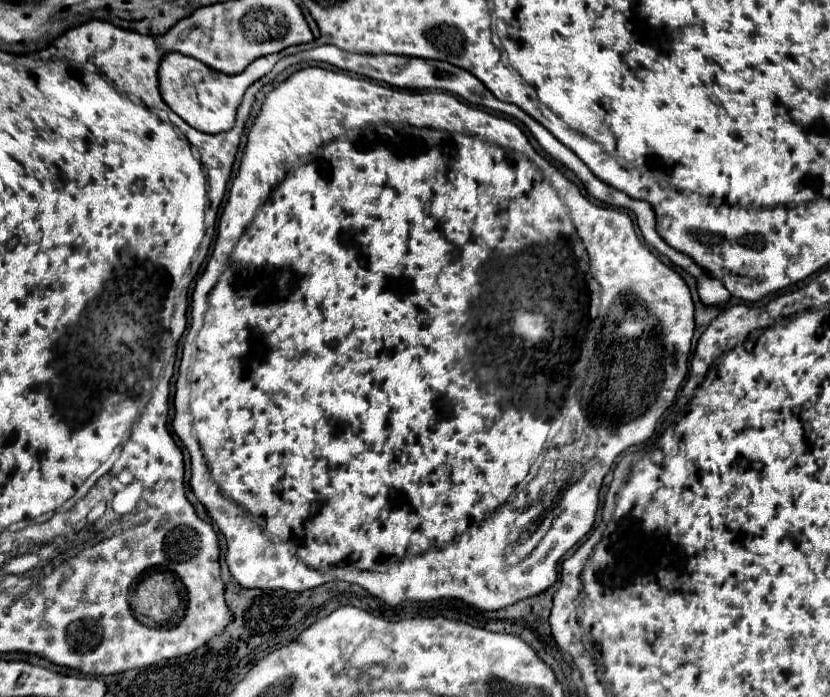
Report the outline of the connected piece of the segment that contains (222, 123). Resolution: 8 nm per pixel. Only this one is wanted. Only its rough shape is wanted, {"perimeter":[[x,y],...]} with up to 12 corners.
{"perimeter":[[289,46],[241,74],[167,54],[159,66],[165,104],[207,134],[233,128],[245,90]]}

